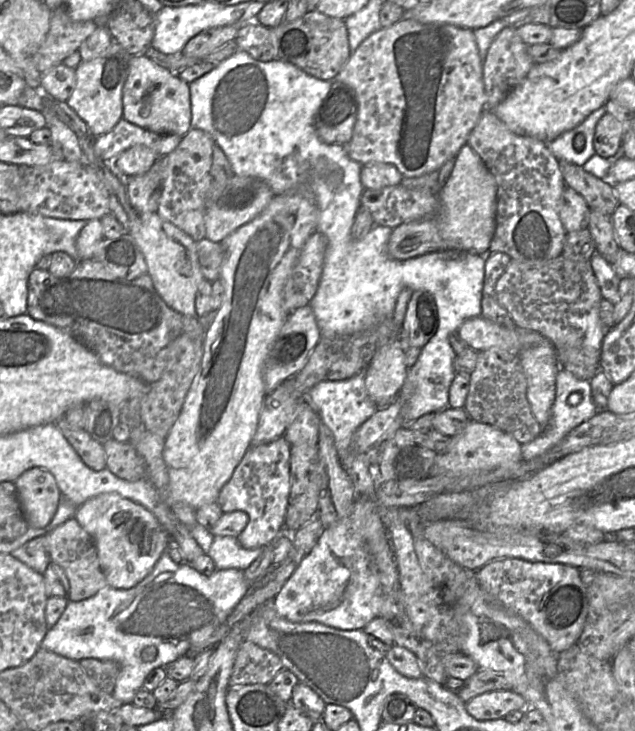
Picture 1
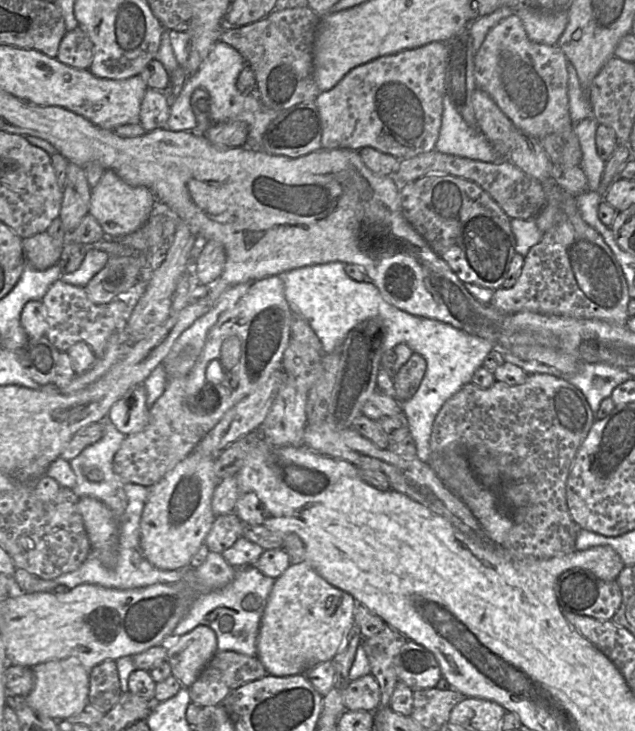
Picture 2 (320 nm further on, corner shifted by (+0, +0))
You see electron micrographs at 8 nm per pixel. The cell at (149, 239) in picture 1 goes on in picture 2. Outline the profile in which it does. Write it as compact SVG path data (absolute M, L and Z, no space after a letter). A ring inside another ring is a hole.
M105 170L98 184L91 189L89 213L98 221L107 238L119 238L137 231L155 212L166 212L154 194L145 186L131 186L112 170Z

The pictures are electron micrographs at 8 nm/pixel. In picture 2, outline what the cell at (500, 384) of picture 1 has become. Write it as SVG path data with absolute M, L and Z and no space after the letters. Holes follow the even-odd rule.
M531 374L521 385L508 385L502 381L495 381L491 387L486 389L469 382L443 404L435 417L430 439L428 464L442 483L463 500L476 519L488 517L494 511L495 502L498 500L495 491L501 490L505 505L510 506L513 510L513 526L506 542L503 543L504 550L518 557L553 558L564 556L576 550L575 542L580 530L572 519L567 506L566 481L577 450L587 437L595 420L595 415L581 390L567 380L553 375Z

